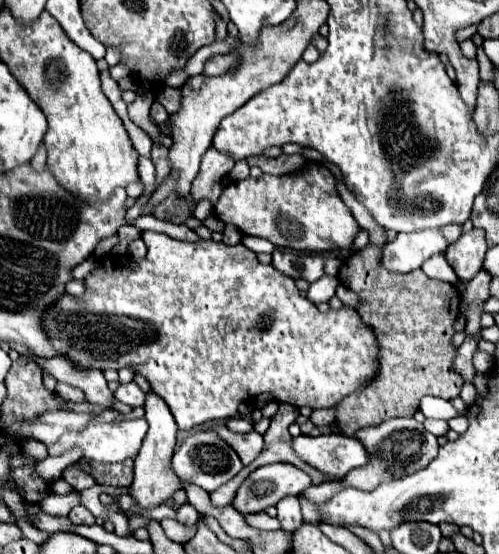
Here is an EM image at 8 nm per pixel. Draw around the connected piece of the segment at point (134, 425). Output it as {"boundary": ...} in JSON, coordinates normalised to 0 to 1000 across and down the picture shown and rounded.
{"boundary":[[[293,755],[257,758],[257,762],[244,762],[244,765],[204,765],[204,762],[192,762],[192,765],[180,765],[164,780],[128,783],[112,801],[96,805],[96,819],[100,823],[120,823],[128,812],[136,812],[148,801],[156,801],[156,805],[164,805],[172,827],[184,827],[184,830],[196,830],[196,834],[244,834],[253,827],[273,827],[277,823],[277,812],[285,805],[285,794],[289,794],[293,780],[297,780]]]}

